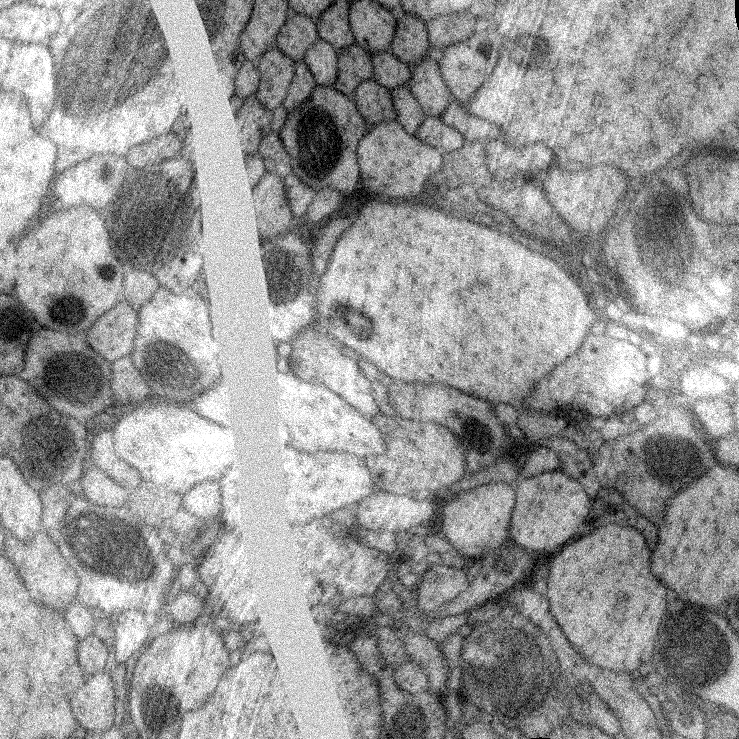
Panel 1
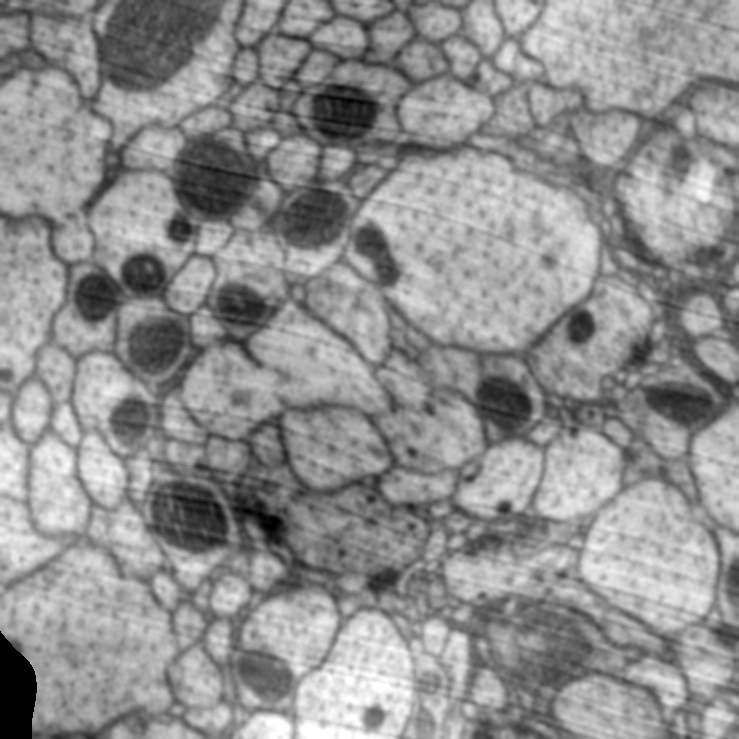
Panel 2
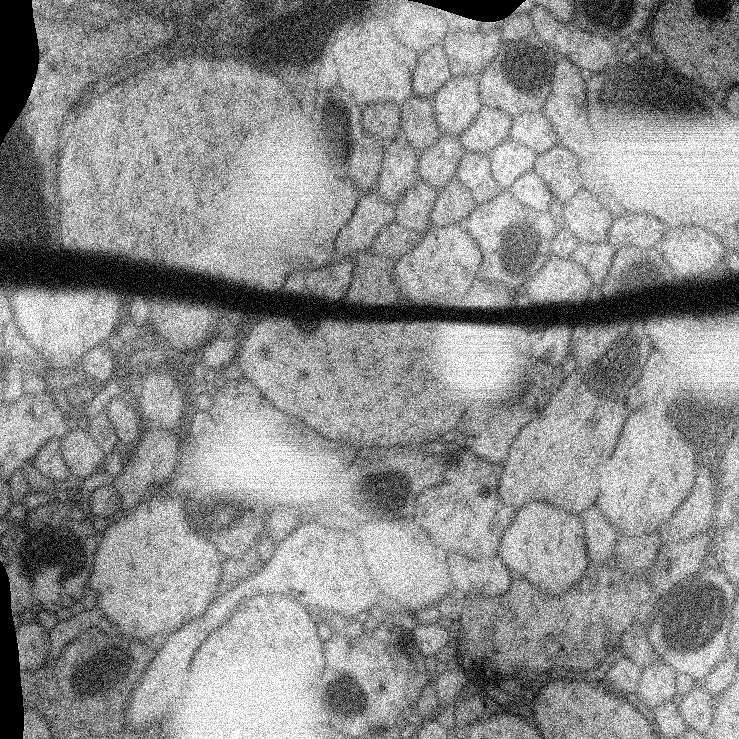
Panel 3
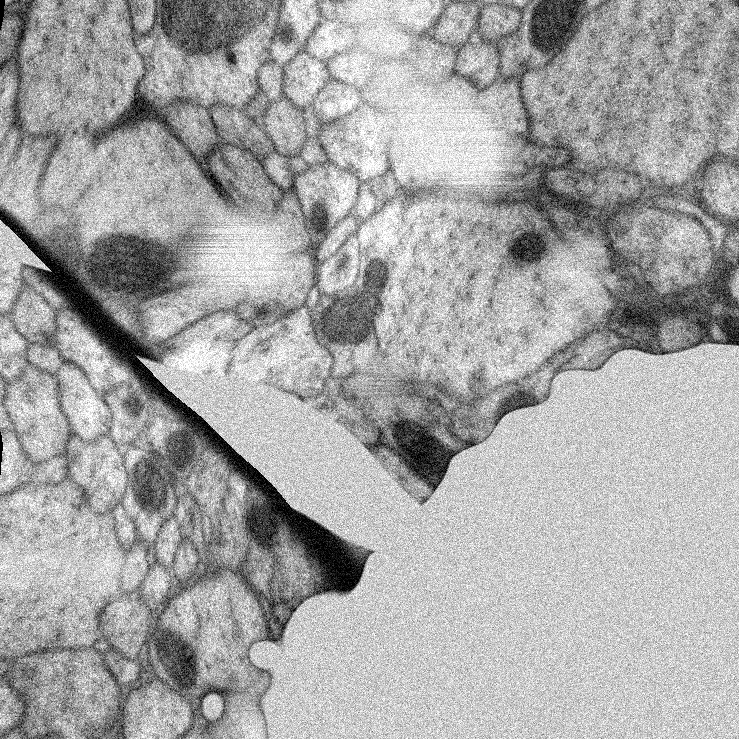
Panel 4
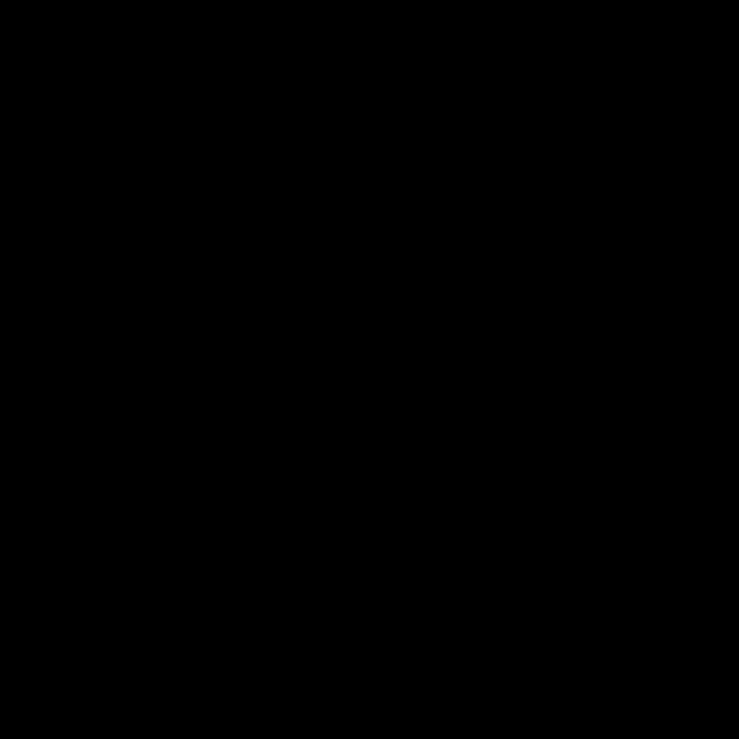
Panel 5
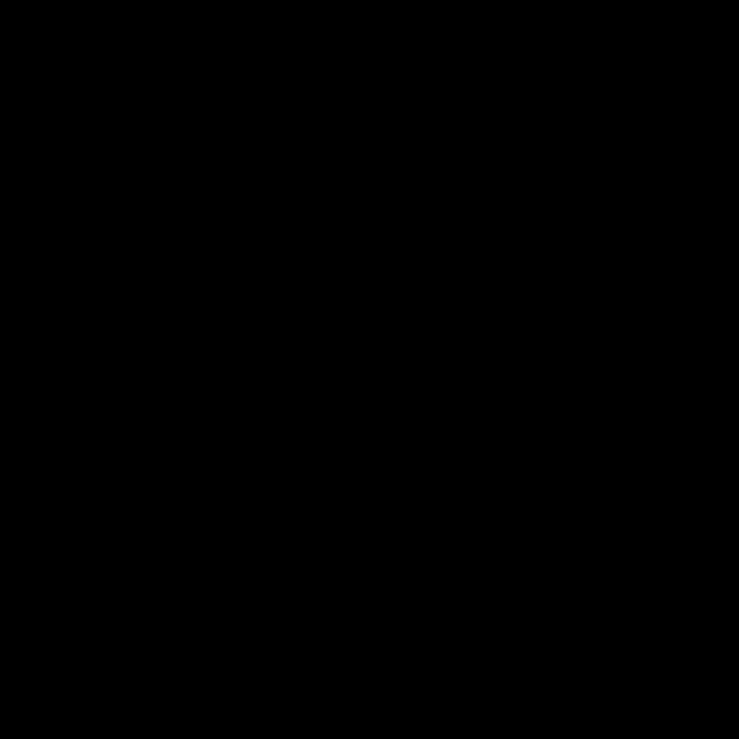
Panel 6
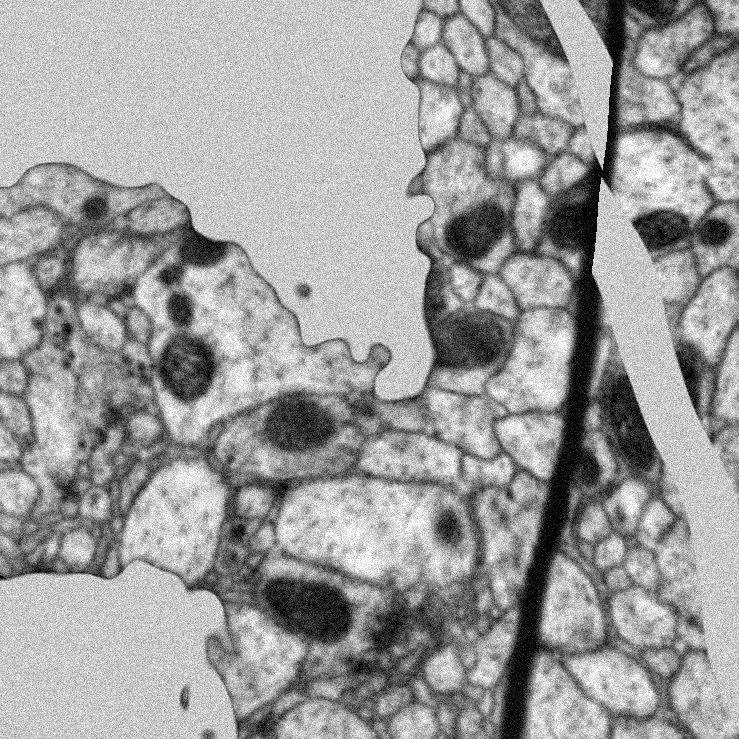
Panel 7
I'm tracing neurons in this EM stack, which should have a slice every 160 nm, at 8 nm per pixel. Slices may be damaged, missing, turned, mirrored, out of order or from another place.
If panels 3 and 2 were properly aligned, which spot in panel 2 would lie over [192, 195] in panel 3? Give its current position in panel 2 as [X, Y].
[659, 11]

